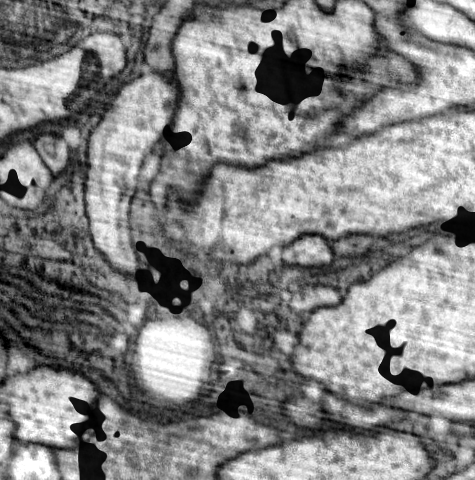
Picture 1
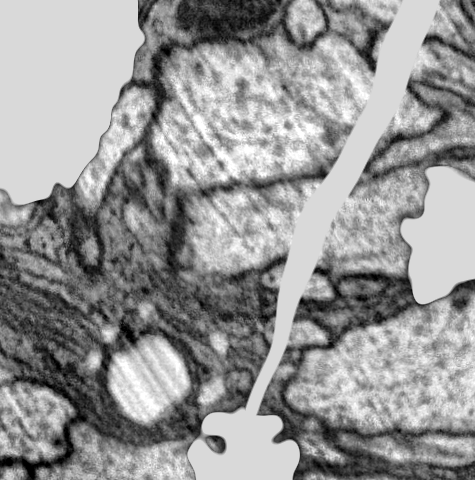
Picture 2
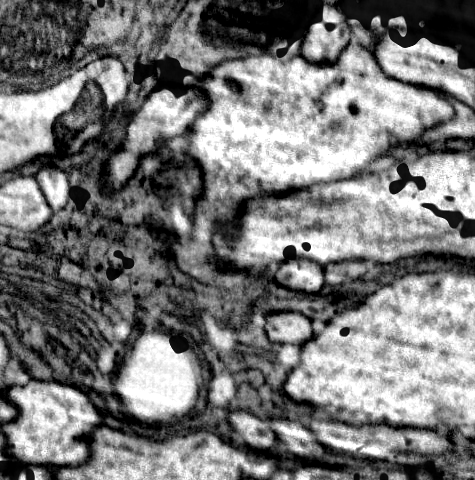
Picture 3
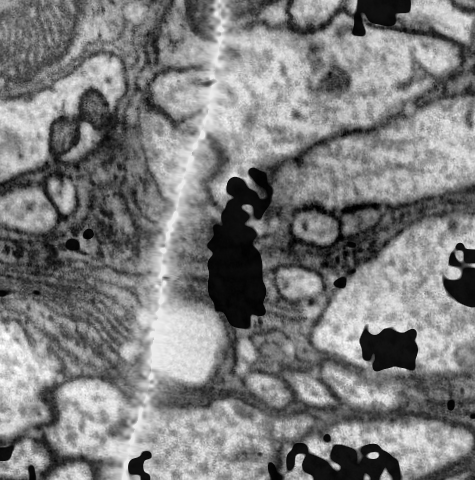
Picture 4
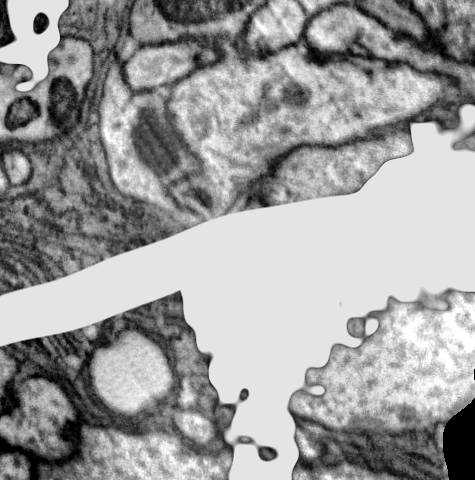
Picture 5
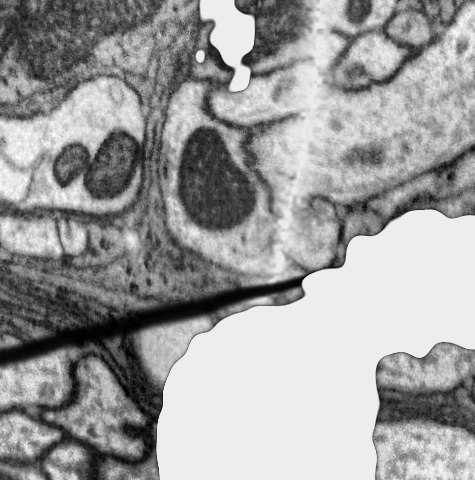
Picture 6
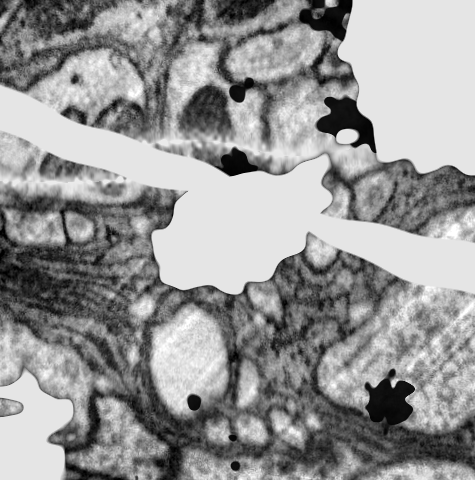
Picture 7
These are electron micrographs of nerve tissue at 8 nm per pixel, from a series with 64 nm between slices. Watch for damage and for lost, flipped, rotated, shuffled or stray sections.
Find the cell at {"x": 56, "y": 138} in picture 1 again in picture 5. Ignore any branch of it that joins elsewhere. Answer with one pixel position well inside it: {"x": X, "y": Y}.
{"x": 16, "y": 164}

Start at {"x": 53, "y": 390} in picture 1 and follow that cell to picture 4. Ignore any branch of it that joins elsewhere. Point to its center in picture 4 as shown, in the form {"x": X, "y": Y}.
{"x": 90, "y": 413}

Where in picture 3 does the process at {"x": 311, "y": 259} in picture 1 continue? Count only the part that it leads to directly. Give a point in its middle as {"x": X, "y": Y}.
{"x": 299, "y": 274}

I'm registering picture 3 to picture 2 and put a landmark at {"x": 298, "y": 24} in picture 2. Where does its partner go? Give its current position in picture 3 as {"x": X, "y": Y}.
{"x": 321, "y": 33}

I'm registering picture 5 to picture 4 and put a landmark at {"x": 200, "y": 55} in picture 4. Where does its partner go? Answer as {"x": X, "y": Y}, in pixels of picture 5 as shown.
{"x": 161, "y": 36}

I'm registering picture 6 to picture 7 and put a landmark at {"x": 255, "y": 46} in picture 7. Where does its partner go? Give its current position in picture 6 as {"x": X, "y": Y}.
{"x": 259, "y": 82}

